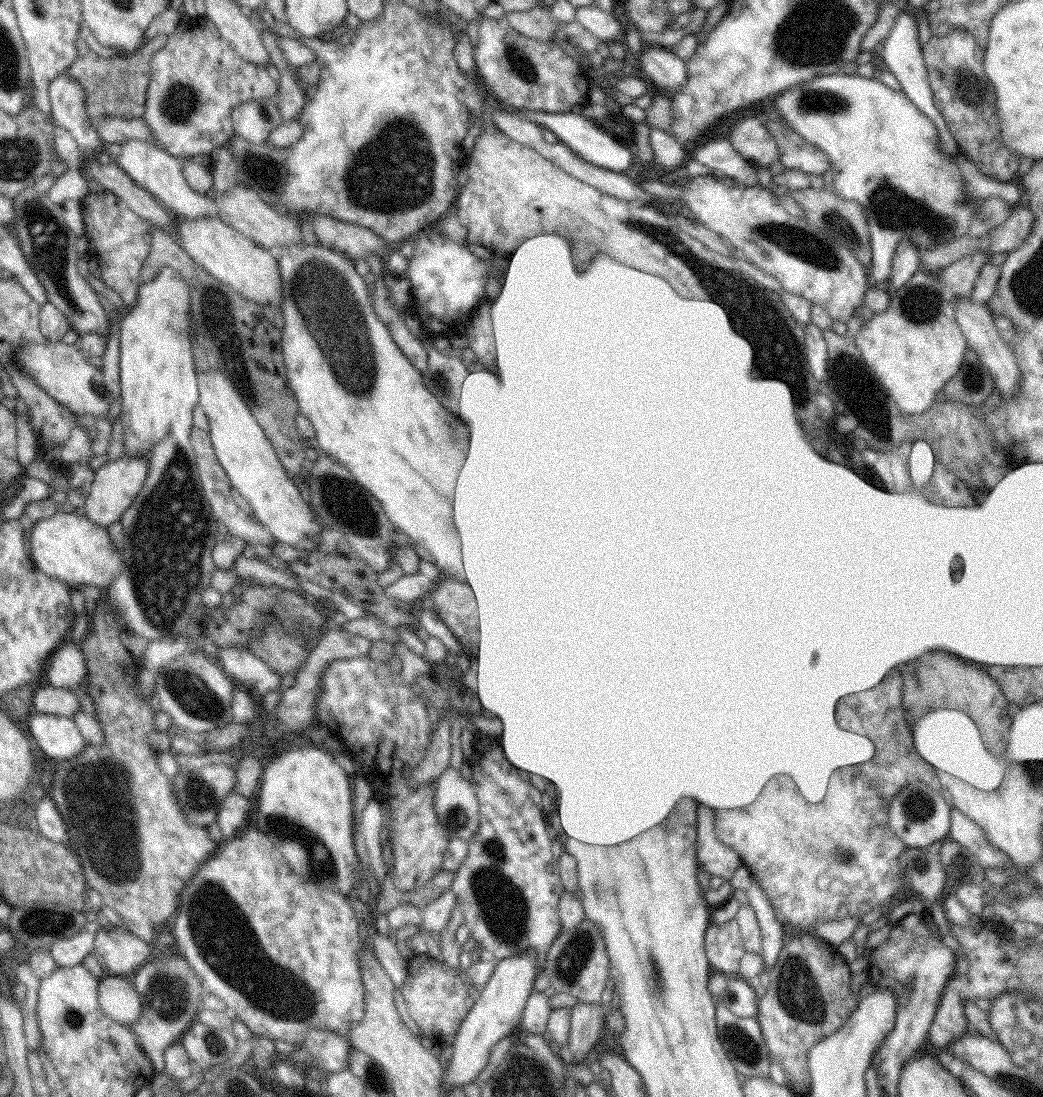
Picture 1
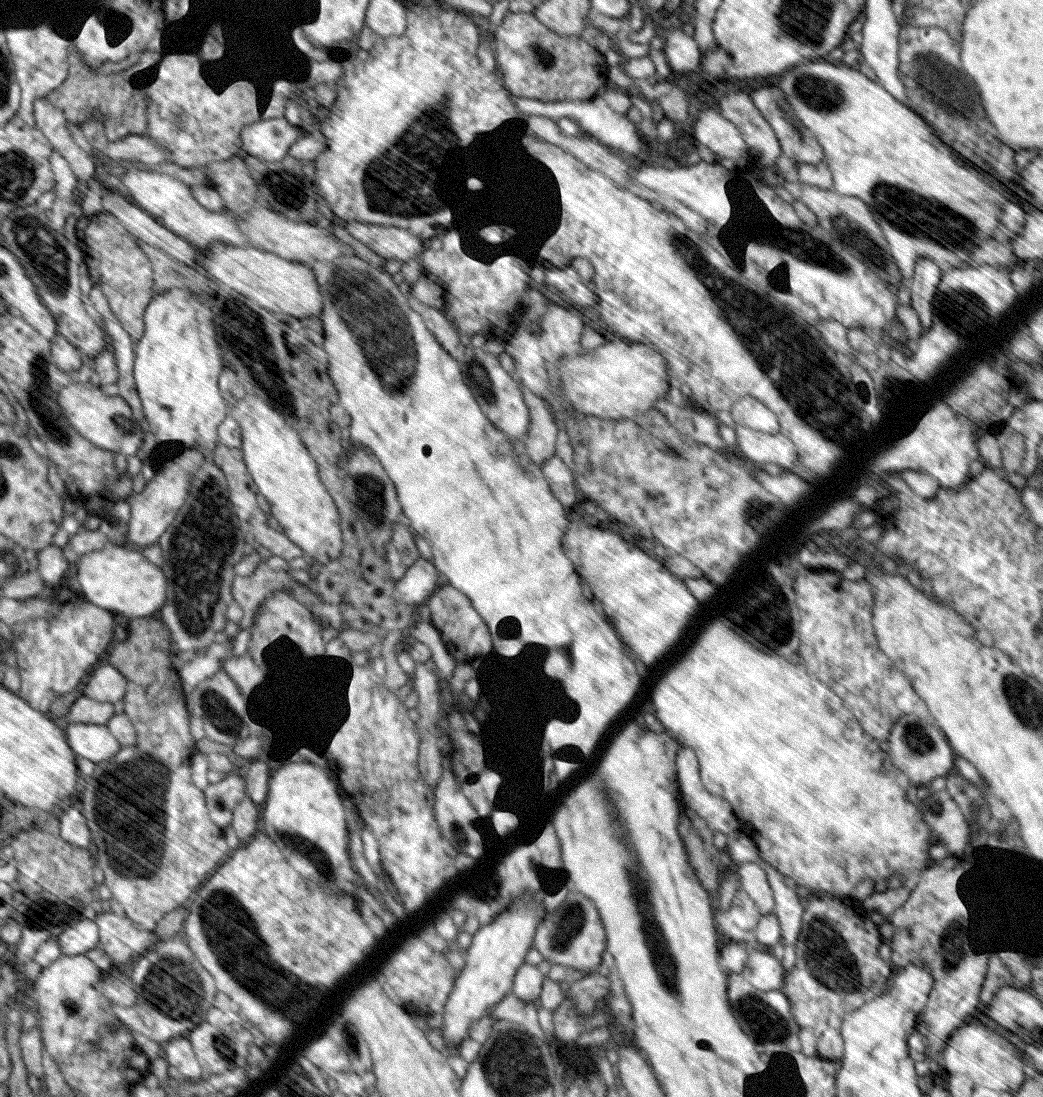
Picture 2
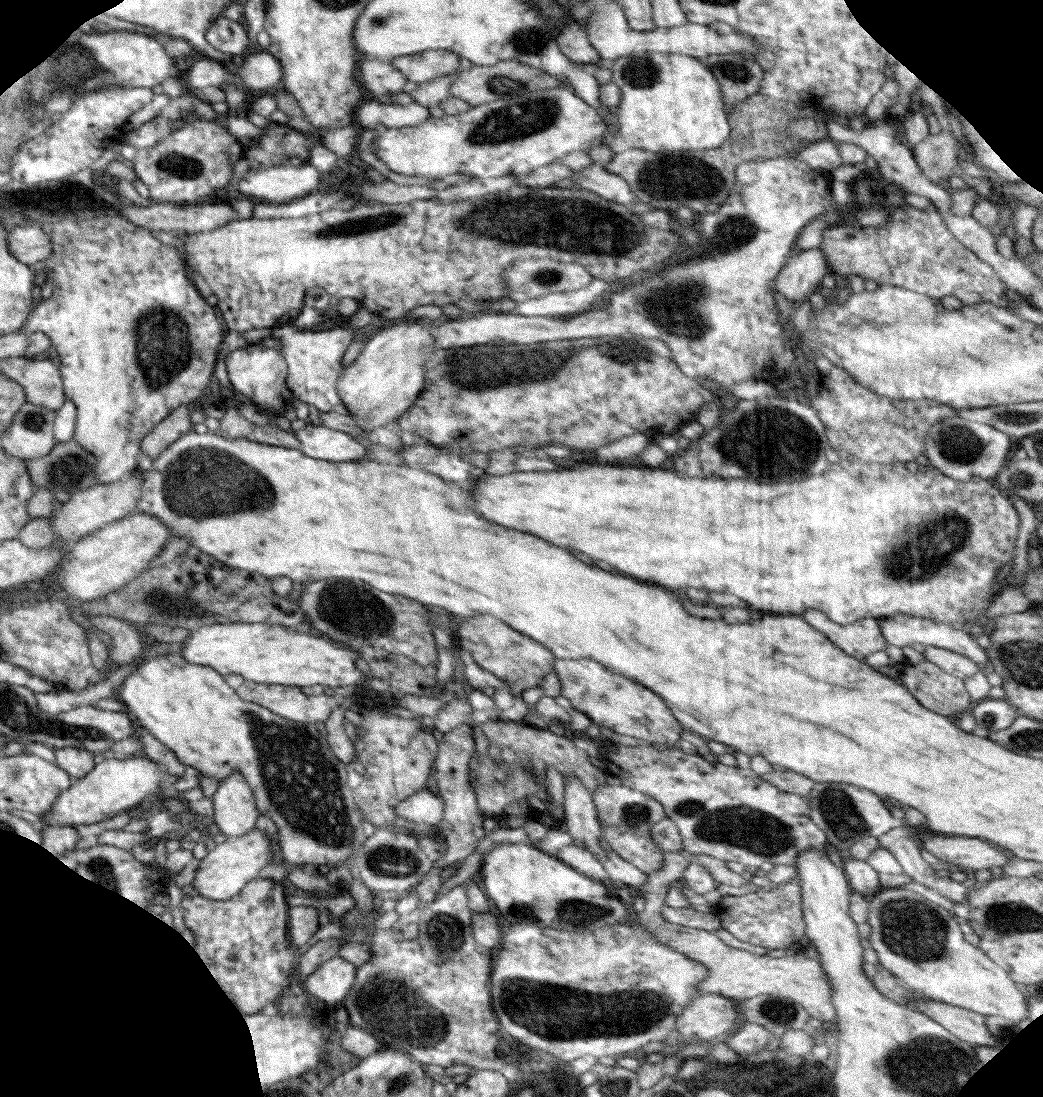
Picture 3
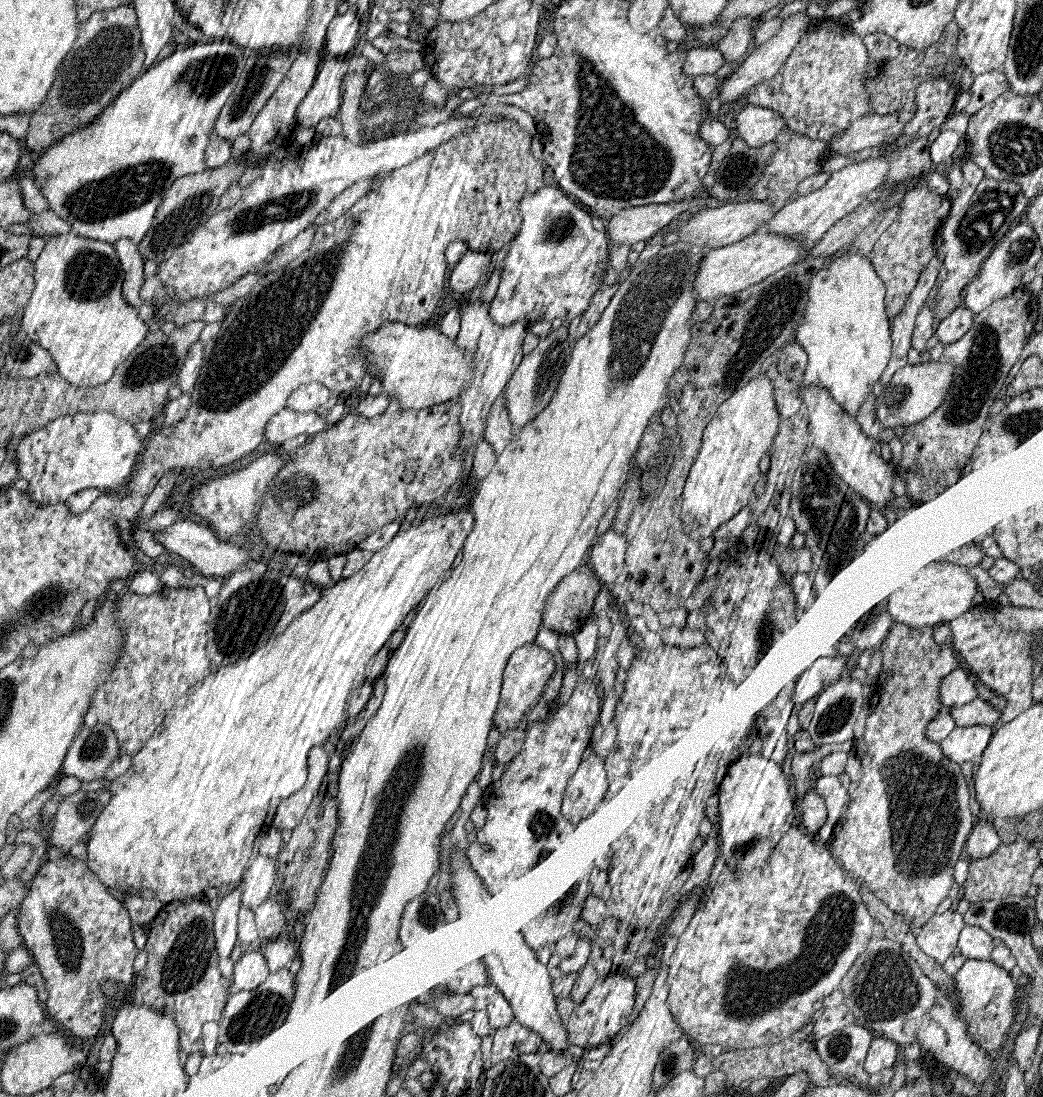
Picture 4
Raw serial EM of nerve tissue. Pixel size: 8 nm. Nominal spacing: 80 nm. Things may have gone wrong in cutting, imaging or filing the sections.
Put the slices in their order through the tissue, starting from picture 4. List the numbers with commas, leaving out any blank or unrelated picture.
4, 2, 1, 3

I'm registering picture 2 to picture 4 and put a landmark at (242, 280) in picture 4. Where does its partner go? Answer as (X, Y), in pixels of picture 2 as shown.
(812, 307)

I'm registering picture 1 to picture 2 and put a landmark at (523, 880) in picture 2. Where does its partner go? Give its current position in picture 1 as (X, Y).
(549, 910)

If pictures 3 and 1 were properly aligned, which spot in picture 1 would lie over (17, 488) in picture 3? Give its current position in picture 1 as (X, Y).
(205, 136)

